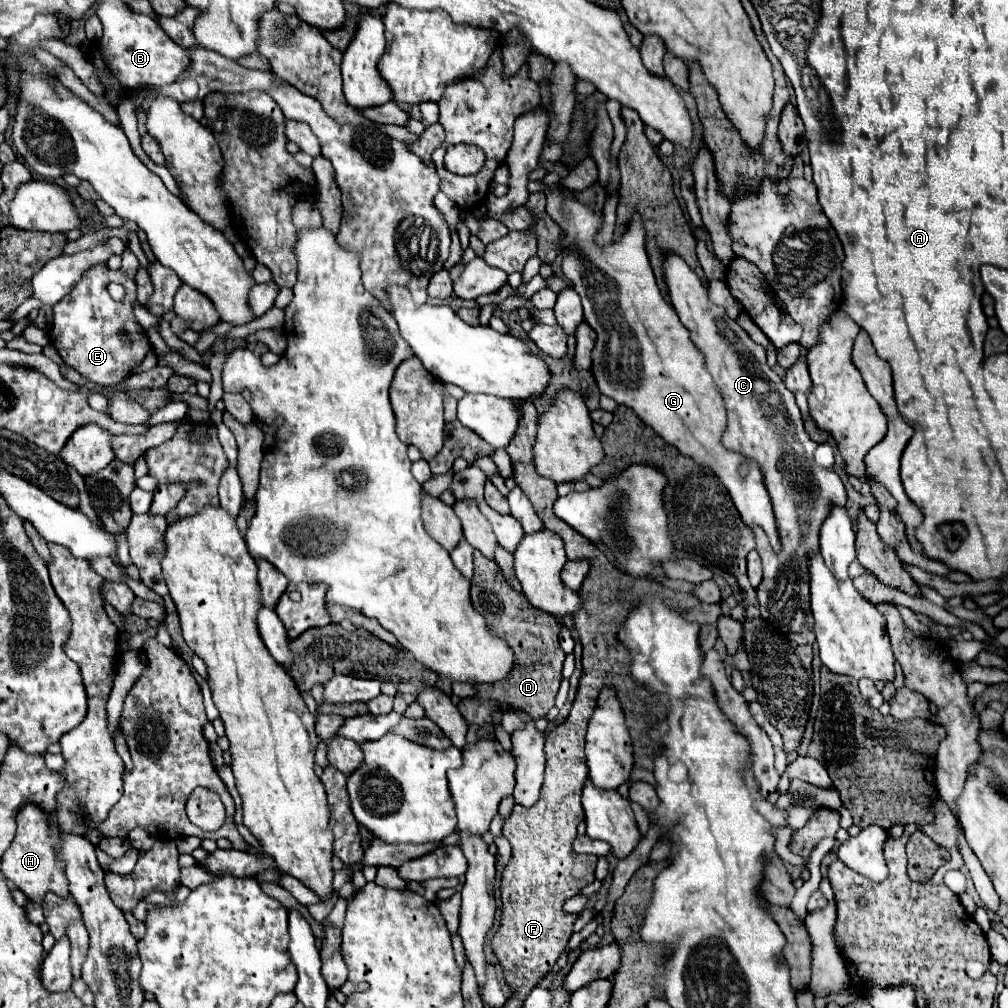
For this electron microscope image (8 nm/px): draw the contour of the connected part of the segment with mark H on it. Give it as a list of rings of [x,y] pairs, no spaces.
[[[34,804],[24,806],[18,812],[18,830],[12,846],[2,856],[2,872],[8,880],[12,880],[34,904],[42,904],[46,892],[54,892],[56,896],[68,896],[66,876],[62,874],[62,864],[56,860],[56,840],[54,832],[48,824],[48,818]]]

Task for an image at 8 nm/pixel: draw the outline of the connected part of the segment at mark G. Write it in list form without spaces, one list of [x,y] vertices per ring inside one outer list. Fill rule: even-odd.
[[[540,160],[540,168],[546,172],[544,178],[538,182],[544,186],[546,194],[546,212],[548,216],[562,228],[560,236],[560,250],[562,250],[562,274],[570,280],[572,288],[580,294],[582,306],[584,306],[584,322],[594,328],[598,334],[594,358],[592,358],[592,374],[598,382],[598,388],[604,396],[616,400],[618,404],[624,404],[632,408],[640,420],[652,430],[662,436],[668,444],[676,446],[684,456],[694,458],[700,466],[710,468],[720,482],[726,486],[734,506],[738,508],[742,520],[746,526],[760,526],[766,536],[770,538],[770,544],[776,552],[780,552],[782,542],[778,536],[778,526],[774,522],[774,508],[770,504],[768,488],[762,476],[762,466],[756,464],[756,460],[746,460],[746,456],[730,452],[722,446],[722,432],[726,430],[726,406],[722,400],[722,392],[714,388],[712,376],[706,372],[706,362],[702,352],[698,352],[698,346],[690,340],[690,330],[684,328],[680,318],[676,316],[676,310],[666,302],[662,296],[646,248],[644,248],[644,226],[638,212],[632,214],[630,222],[624,226],[624,230],[612,238],[610,244],[598,246],[596,234],[604,226],[604,214],[602,210],[596,212],[592,206],[578,200],[578,192],[566,188],[562,180],[568,176],[570,166],[566,162],[548,162]],[[748,466],[748,474],[742,476],[740,468]]]

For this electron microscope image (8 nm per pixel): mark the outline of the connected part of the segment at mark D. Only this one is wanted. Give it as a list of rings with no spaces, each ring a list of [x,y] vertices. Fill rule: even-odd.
[[[478,550],[474,552],[474,580],[472,580],[472,588],[470,588],[470,598],[472,598],[474,610],[486,618],[488,630],[494,636],[506,638],[510,648],[516,652],[514,666],[504,680],[498,680],[492,684],[474,684],[478,694],[472,698],[464,698],[458,704],[458,710],[462,712],[462,716],[468,724],[466,744],[476,744],[478,740],[496,740],[494,724],[492,724],[494,712],[504,714],[514,708],[522,708],[534,720],[548,714],[548,710],[554,706],[554,698],[556,698],[560,682],[562,682],[562,662],[564,662],[566,654],[562,652],[562,648],[558,644],[558,634],[560,634],[558,620],[548,612],[532,608],[532,604],[526,600],[526,596],[516,594],[516,590],[502,576],[498,564],[494,560],[484,558]]]

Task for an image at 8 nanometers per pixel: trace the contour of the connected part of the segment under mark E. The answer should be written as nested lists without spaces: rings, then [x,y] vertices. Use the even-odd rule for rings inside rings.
[[[130,248],[122,252],[122,266],[118,270],[110,270],[106,264],[96,264],[88,268],[74,290],[66,296],[66,302],[58,302],[52,308],[52,330],[50,340],[52,346],[60,352],[62,360],[78,370],[84,378],[96,384],[116,384],[124,380],[130,370],[150,352],[148,338],[140,332],[142,326],[134,318],[134,302],[136,302],[136,282],[134,276],[138,272],[138,258]],[[110,282],[120,282],[126,286],[126,298],[122,304],[114,302],[106,290]],[[120,328],[126,328],[130,342],[124,342],[118,336]]]

